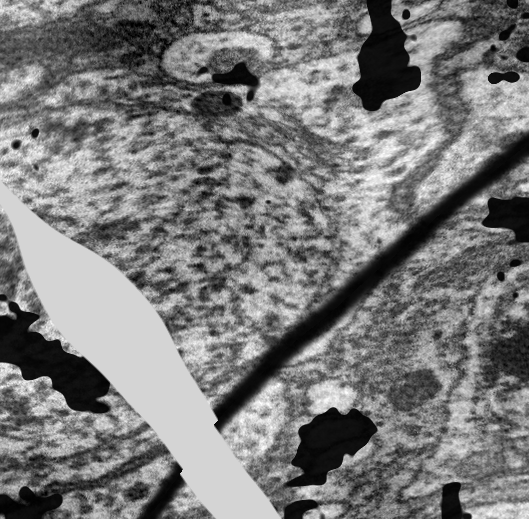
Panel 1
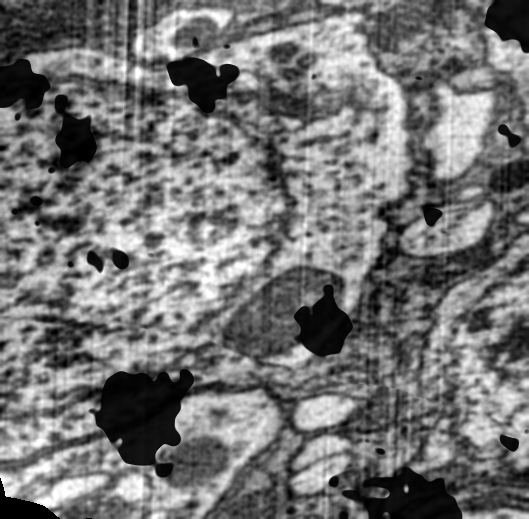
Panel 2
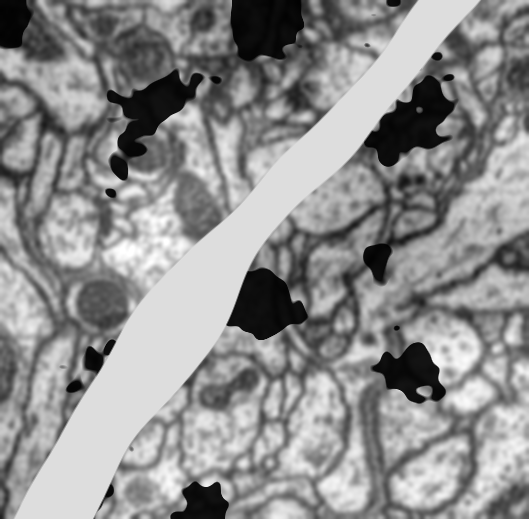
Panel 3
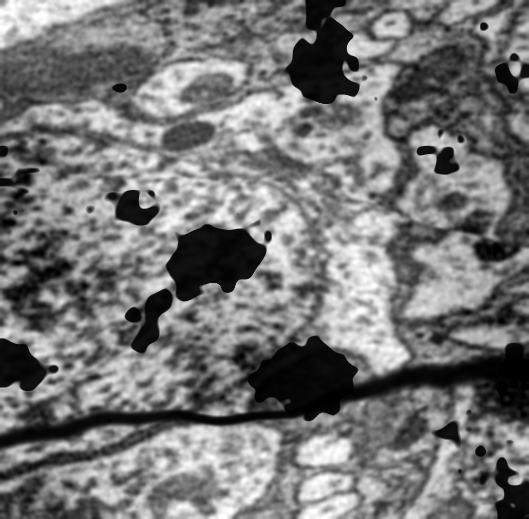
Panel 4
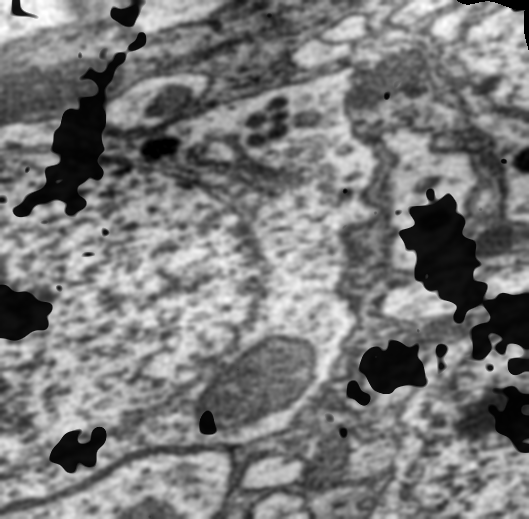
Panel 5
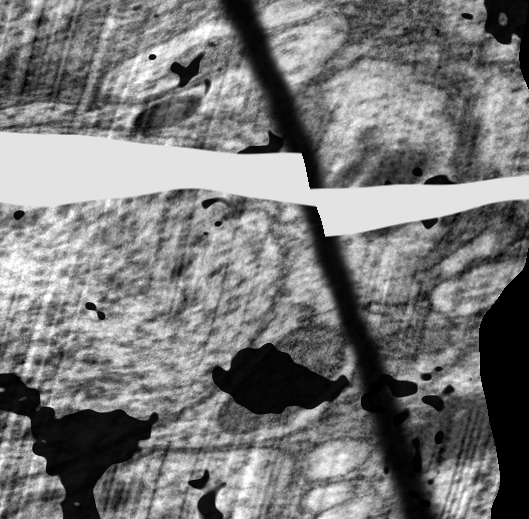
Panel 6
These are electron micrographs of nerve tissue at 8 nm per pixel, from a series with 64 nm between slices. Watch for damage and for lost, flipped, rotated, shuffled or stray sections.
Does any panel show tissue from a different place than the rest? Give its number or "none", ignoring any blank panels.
3

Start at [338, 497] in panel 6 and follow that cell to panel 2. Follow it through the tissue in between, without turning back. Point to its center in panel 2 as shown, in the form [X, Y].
[325, 446]

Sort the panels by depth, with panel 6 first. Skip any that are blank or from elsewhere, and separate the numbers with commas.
6, 1, 4, 5, 2

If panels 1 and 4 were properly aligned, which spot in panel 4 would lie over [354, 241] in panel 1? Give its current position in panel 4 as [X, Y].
[344, 279]

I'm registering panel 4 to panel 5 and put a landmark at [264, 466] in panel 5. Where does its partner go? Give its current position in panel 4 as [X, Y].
[305, 449]

